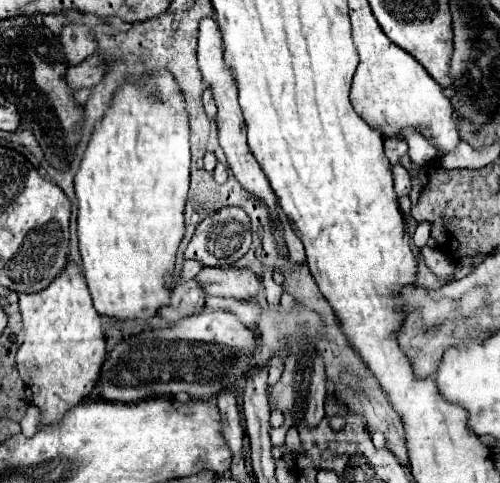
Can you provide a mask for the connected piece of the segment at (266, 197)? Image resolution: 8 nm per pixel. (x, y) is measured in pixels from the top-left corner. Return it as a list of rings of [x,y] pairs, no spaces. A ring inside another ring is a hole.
[[[202,19],[200,21],[198,65],[200,65],[200,71],[202,71],[204,79],[206,79],[206,83],[214,91],[214,99],[216,99],[216,105],[218,105],[218,137],[220,137],[220,145],[222,145],[222,149],[226,153],[228,165],[230,165],[234,177],[238,179],[238,183],[248,193],[252,193],[254,197],[258,197],[260,201],[264,201],[264,205],[270,209],[270,225],[272,225],[272,231],[276,235],[278,253],[280,253],[280,257],[288,257],[288,247],[286,247],[284,237],[282,237],[282,221],[280,221],[280,215],[276,211],[278,199],[276,199],[274,191],[270,189],[270,183],[268,183],[266,175],[262,175],[264,171],[256,163],[256,159],[254,159],[254,155],[252,155],[252,151],[248,147],[248,141],[246,141],[246,125],[244,125],[242,109],[238,105],[238,83],[236,83],[230,67],[224,61],[224,43],[222,43],[222,35],[220,35],[220,29],[218,29],[218,25],[216,25],[214,19]]]

